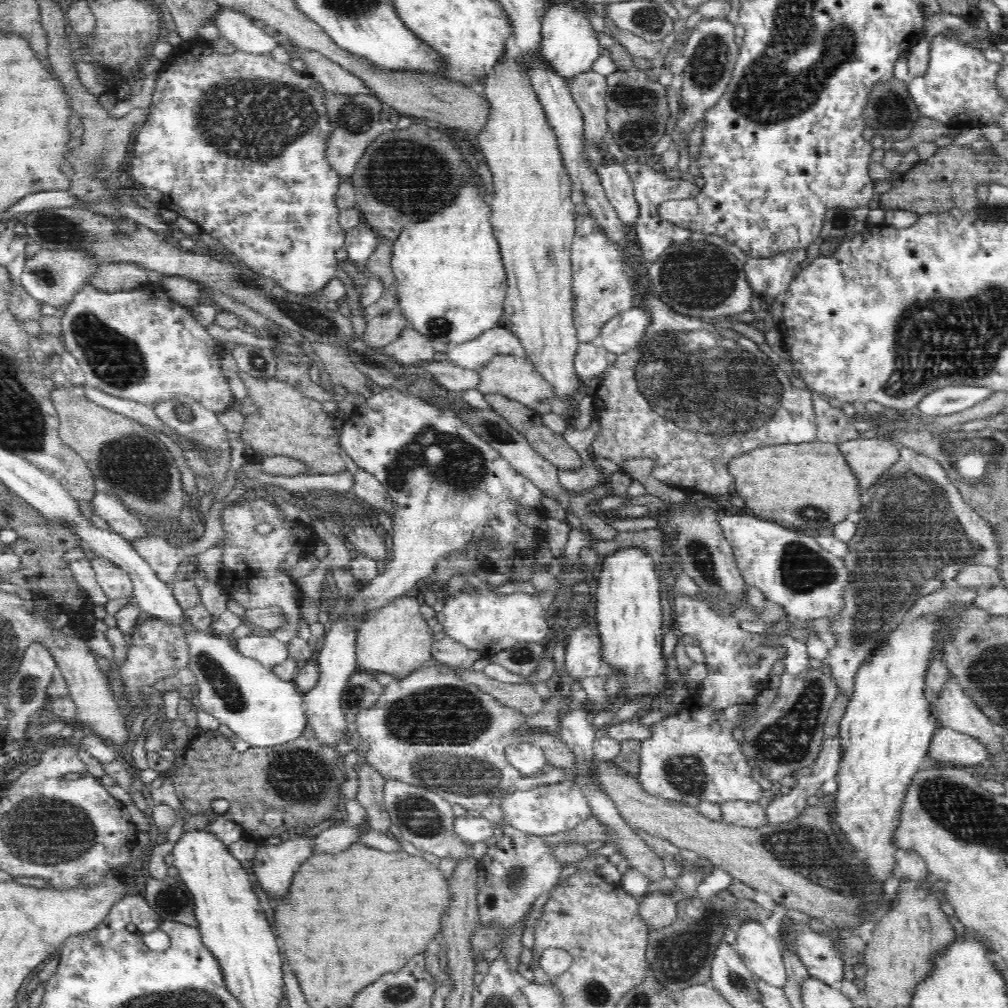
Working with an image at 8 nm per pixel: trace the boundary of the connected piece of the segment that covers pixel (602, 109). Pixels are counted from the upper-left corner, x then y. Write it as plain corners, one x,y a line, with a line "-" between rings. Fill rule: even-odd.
592,69
573,76
569,83
574,103
584,115
584,138
599,147
604,142
607,124
607,85
606,76

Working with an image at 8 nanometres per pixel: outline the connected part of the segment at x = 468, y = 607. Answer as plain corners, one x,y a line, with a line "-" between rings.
546,590
534,594
518,592
498,596
496,593
486,591
486,596
482,596
482,591
457,592
446,599
436,618
442,624
446,636
452,637
469,649
478,651
481,658
490,658
502,650
516,646
518,642
544,640
552,627
544,614
554,600
555,593

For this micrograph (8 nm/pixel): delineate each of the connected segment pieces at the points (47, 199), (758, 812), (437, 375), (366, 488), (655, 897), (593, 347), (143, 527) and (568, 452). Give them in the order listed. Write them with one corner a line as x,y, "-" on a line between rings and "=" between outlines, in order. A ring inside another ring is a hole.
44,190
28,194
28,196
22,198
20,202
16,202
14,206
8,208
8,214
21,217
25,213
36,210
76,206
81,208
81,202
74,198
67,190
=
726,801
720,809
724,823
752,829
768,825
766,810
758,802
=
433,360
420,365
417,369
432,373
432,377
438,381
438,384
445,386
447,390
461,392
470,390
470,388
477,388
478,384
480,384
478,372
455,366
448,360
443,362
=
358,468
355,474
354,484
351,486
352,492
366,501
366,504
370,504
375,510
382,510
386,514
393,518
392,512
392,500
389,500
388,491
385,486
380,484
379,480
376,480
372,473
=
662,891
648,893
638,906
641,921
649,930
670,926
678,917
676,902
672,895
663,894
=
597,341
580,343
575,352
575,370
578,378
589,381
608,370
608,351
=
96,490
91,502
93,514
104,518
110,530
128,539
130,544
135,538
146,537
150,534
147,523
130,510
115,493
109,495
=
498,393
484,395
484,398
496,413
502,415
517,431
525,436
531,448
538,455
543,456
548,462
556,466
556,468
566,471
574,470
583,464
581,456
564,441
563,434
554,432
548,426
544,425
542,419
540,420
540,415
538,416
535,410

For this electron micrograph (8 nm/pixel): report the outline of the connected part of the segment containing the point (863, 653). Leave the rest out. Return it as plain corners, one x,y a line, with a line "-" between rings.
900,447
899,453
899,460
861,493
861,500
866,506
854,514
852,522
858,524
856,534
847,542
848,552
842,558
852,582
848,582
848,590
843,594
843,609
834,615
827,628
834,634
837,643
828,651
824,664
830,667
831,677
839,692
843,692
848,699
852,696
856,670
884,643
889,632
904,622
904,614
910,606
914,606
916,597
942,590
966,565
997,567
1002,557
995,531
963,499
946,470
934,458
928,458
919,451

